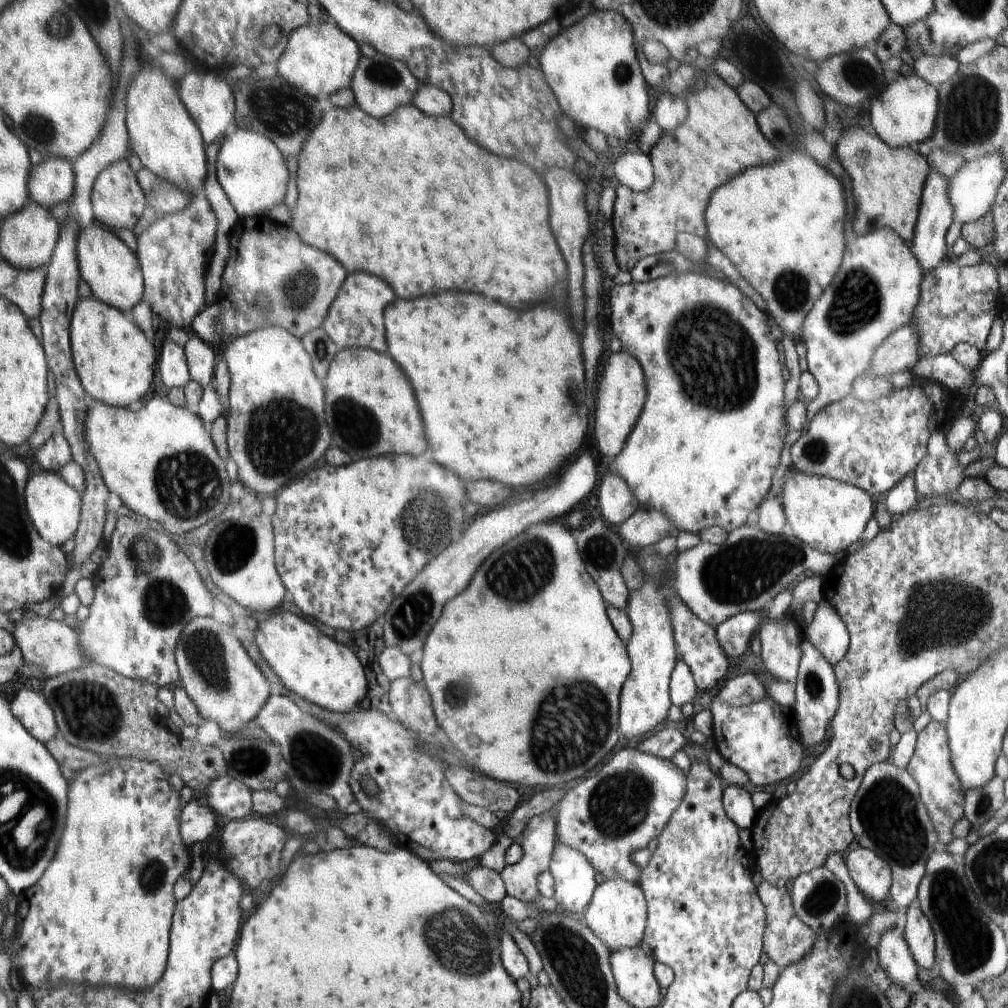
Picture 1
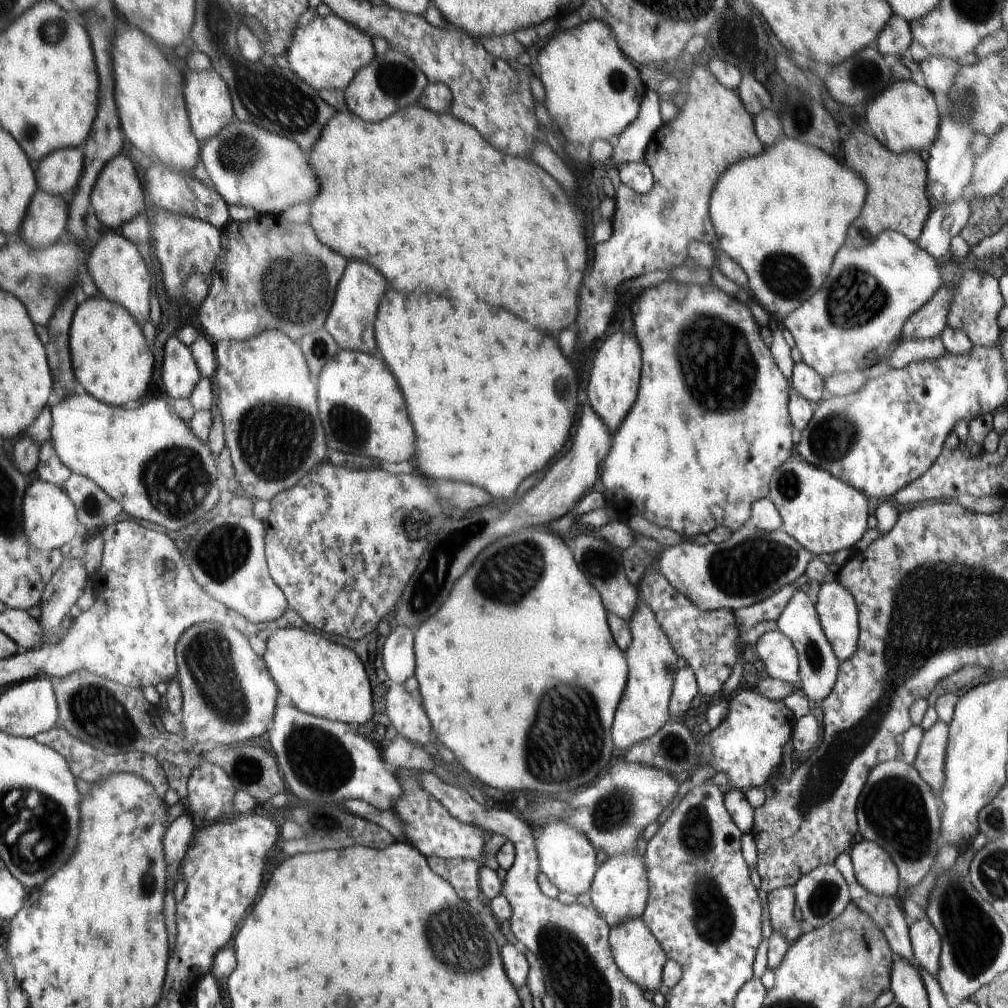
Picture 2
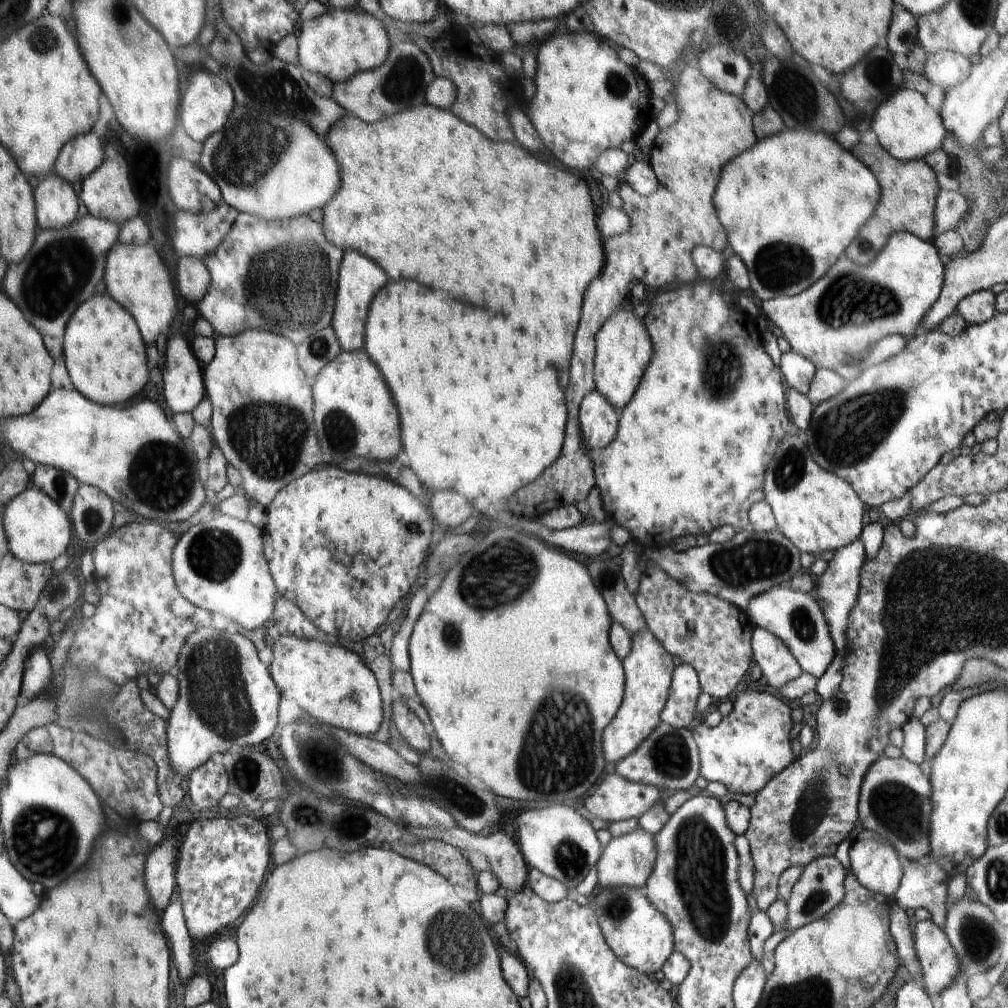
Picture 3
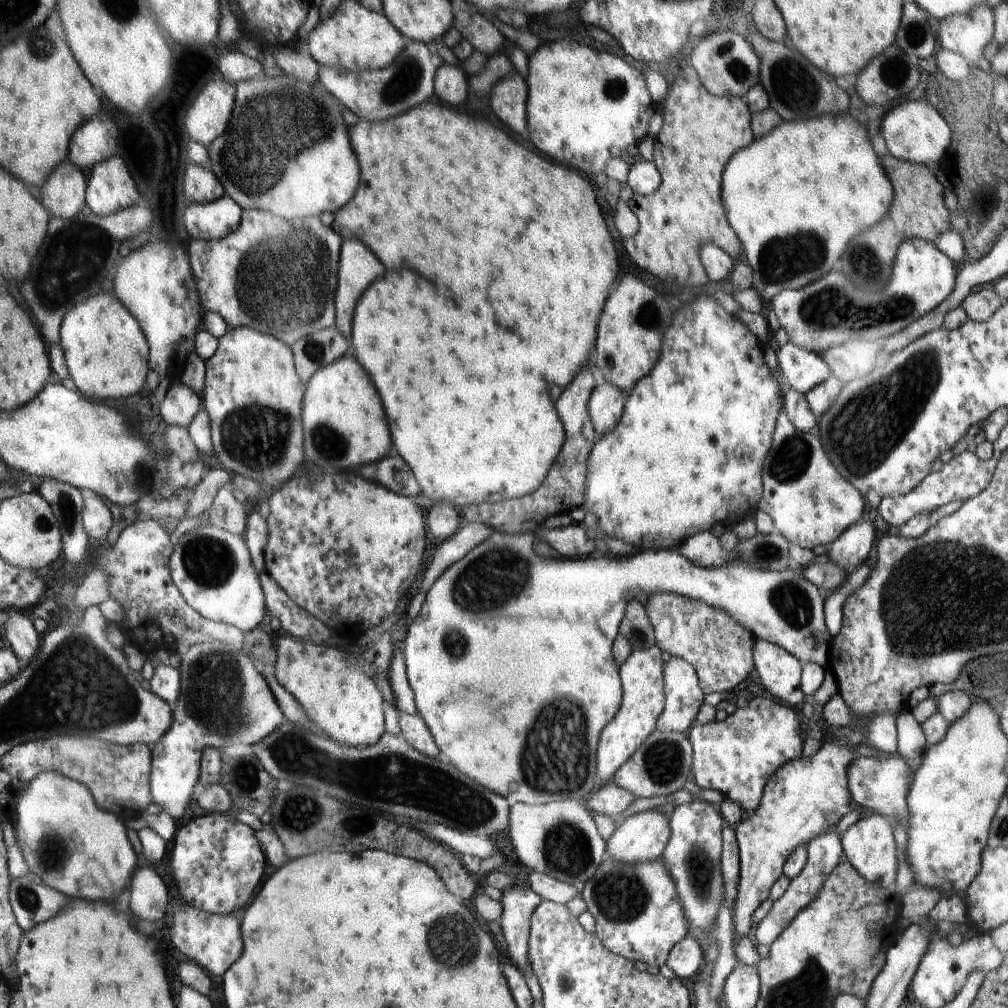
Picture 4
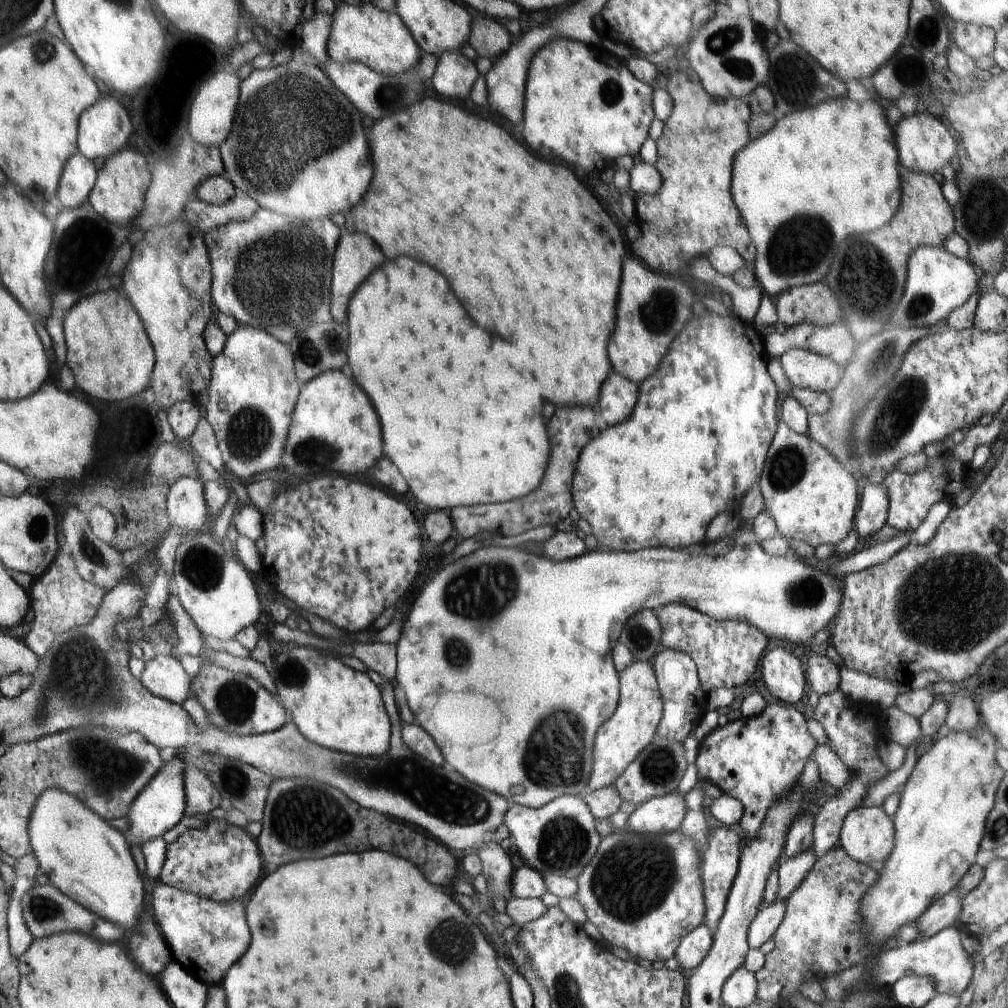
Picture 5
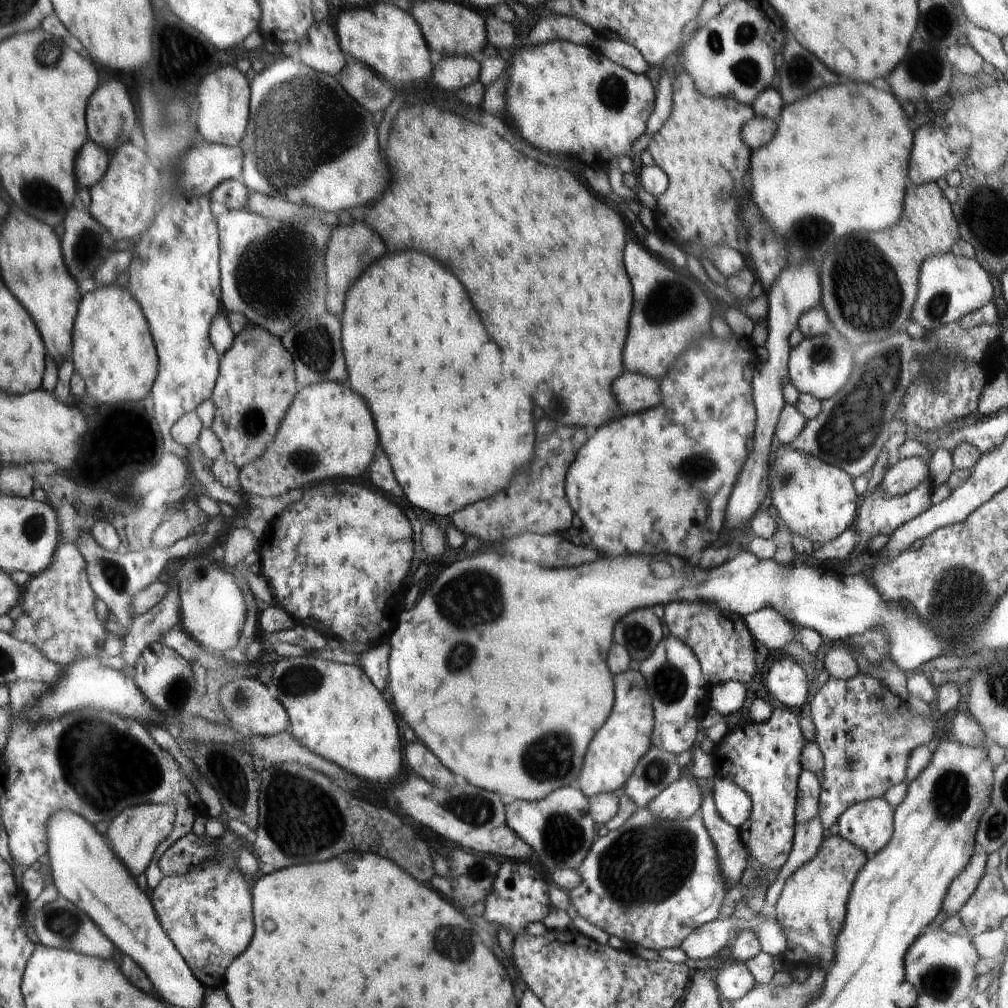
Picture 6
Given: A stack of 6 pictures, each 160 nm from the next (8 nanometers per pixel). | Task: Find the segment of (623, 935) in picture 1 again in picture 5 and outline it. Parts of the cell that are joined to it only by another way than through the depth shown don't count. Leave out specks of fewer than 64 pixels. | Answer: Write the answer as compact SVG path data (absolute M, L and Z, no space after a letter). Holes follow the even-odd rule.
M670 792L665 796L650 798L628 818L627 828L636 834L664 834L677 832L686 816L685 796Z

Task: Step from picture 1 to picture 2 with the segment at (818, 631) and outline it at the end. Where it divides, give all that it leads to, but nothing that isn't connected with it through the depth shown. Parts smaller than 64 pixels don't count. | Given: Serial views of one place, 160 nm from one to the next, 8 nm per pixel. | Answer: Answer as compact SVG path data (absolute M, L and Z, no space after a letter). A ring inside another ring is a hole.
M837 580L820 585L815 604L820 626L839 662L848 660L859 639L859 620L856 601L850 591Z

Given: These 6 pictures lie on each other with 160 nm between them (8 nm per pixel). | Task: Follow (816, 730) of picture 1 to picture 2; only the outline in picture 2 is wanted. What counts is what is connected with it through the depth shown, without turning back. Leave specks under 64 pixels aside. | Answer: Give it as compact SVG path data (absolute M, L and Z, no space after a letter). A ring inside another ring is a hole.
M799 589L794 591L776 622L778 622L778 630L793 642L797 650L801 684L799 689L810 702L820 705L835 685L840 662L820 626L816 607L808 594Z

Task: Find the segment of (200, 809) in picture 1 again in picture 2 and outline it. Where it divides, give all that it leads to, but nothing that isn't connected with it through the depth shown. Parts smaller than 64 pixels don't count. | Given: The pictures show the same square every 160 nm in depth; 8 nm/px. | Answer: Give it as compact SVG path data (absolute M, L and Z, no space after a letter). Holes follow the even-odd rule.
M184 812L176 817L166 832L164 854L168 869L172 872L183 862L188 847L194 841L197 824L190 814Z

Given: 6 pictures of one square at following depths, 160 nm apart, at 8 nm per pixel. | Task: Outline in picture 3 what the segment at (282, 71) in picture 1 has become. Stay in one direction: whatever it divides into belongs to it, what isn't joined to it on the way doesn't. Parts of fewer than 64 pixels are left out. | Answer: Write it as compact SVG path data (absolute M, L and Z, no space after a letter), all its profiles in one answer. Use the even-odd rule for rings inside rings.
M328 8L320 16L302 22L297 35L300 68L321 74L332 82L348 81L360 71L380 66L390 48L382 23L368 13L359 14L354 9Z

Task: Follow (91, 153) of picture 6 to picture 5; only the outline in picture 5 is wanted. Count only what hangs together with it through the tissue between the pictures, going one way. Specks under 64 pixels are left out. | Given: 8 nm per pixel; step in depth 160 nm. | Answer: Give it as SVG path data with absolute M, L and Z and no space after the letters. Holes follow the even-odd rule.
M77 154L64 166L64 174L60 180L60 188L57 197L62 206L75 208L88 200L88 196L96 184L96 168L92 160L88 160L84 154Z

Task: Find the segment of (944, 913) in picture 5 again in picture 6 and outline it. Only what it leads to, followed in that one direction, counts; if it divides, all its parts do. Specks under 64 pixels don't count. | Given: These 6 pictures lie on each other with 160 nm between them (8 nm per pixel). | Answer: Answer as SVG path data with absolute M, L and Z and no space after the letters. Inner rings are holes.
M977 849L971 856L966 868L951 882L942 903L942 909L948 917L957 914L974 894L980 879L986 873L987 860L988 854L981 849Z

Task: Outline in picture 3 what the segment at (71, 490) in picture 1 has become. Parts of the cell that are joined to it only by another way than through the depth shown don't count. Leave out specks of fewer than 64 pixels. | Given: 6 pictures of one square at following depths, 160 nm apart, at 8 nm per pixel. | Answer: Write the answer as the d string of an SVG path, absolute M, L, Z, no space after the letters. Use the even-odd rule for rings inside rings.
M33 484L6 504L3 522L9 547L21 561L52 563L52 560L66 552L72 540L69 514L61 507L60 502Z

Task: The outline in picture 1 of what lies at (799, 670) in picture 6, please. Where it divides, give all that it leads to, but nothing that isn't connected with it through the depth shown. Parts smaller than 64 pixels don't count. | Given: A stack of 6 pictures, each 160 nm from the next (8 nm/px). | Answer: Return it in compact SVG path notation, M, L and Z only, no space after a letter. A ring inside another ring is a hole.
M785 614L777 620L770 619L758 628L761 642L760 660L764 662L766 670L774 679L795 683L799 662L801 659L801 630L797 622Z

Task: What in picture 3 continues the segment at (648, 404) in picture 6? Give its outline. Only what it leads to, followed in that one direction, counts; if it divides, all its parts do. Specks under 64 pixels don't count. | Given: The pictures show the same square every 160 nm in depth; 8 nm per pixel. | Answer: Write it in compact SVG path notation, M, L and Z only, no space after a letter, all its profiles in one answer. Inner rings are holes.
M598 390L589 392L579 408L579 425L585 443L596 454L606 448L617 435L619 410Z

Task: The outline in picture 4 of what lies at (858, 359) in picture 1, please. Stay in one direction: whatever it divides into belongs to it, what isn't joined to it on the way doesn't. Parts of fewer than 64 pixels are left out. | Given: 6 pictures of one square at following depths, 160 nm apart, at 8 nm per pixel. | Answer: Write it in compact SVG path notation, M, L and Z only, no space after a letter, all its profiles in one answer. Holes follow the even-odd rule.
M907 238L900 243L888 282L885 282L880 290L865 293L848 278L844 278L842 272L832 270L804 288L779 292L771 300L772 308L779 320L779 326L788 334L789 342L808 352L826 353L832 347L854 339L869 339L877 343L900 332L905 326L932 312L941 302L944 302L944 299L948 298L954 290L959 268L960 266L942 254L935 244L921 238Z

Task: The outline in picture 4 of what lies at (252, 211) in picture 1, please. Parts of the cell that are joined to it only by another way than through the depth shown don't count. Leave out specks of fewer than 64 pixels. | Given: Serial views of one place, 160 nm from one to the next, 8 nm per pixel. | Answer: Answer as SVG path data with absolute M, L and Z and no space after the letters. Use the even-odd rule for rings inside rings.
M286 73L239 82L234 112L227 129L207 147L208 167L223 183L226 194L243 209L267 211L289 220L320 216L326 210L334 212L354 196L360 176L348 140L350 128L344 124L343 108L319 82L308 83Z

